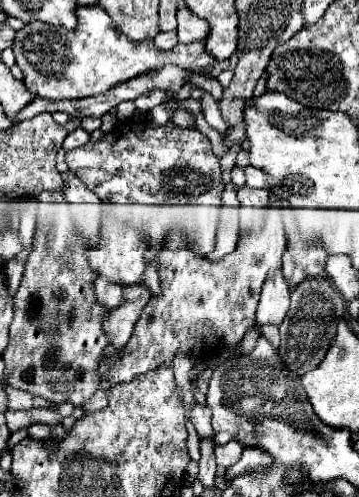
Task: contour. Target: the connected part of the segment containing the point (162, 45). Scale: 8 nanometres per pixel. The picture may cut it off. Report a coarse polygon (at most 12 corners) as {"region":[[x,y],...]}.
{"region":[[176,31],[158,33],[156,49],[172,49],[178,39]]}

